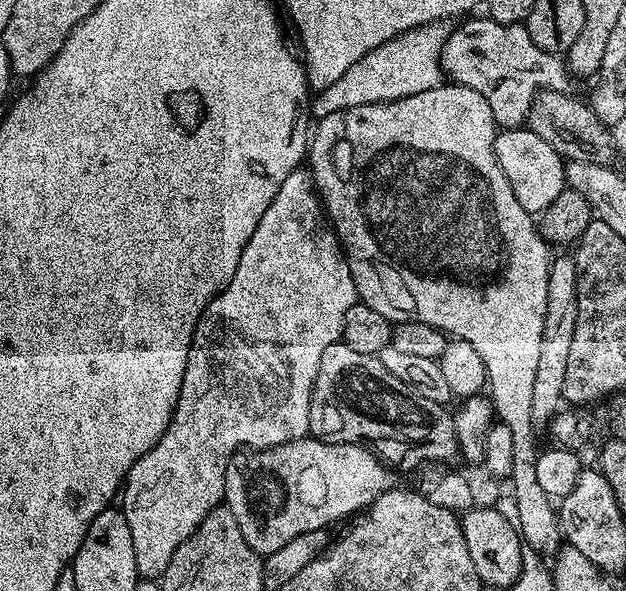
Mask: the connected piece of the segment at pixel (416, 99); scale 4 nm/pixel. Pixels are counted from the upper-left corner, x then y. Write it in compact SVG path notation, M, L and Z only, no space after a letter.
M441 84L434 88L429 88L426 92L419 92L404 99L396 99L394 102L364 104L362 107L348 108L347 110L334 112L334 114L330 116L317 119L316 125L312 130L312 137L308 142L308 169L310 175L314 178L314 187L318 189L318 197L322 200L322 209L326 217L329 218L330 225L333 226L335 234L338 235L338 241L342 243L342 252L346 256L346 263L352 272L352 280L356 284L356 292L363 304L368 308L376 308L376 312L380 312L380 316L384 316L392 324L395 322L423 322L424 324L432 324L432 328L442 330L451 339L472 344L472 348L476 348L476 352L480 355L480 360L484 360L486 380L488 383L488 397L493 405L497 421L503 422L505 426L514 430L512 432L513 472L510 477L510 484L512 484L510 494L518 508L519 524L517 527L519 533L522 535L523 543L529 549L537 551L542 556L552 556L555 555L562 546L561 526L558 523L557 511L553 501L548 497L547 493L544 492L544 488L540 486L540 483L537 482L536 460L538 459L540 448L536 446L537 429L534 423L530 421L530 417L532 416L532 388L536 385L536 368L540 360L540 340L544 336L544 316L548 308L548 276L550 275L550 259L552 254L551 251L546 251L546 249L548 249L548 243L546 239L539 234L535 219L524 208L520 208L520 200L516 200L516 192L512 192L512 184L508 184L508 176L504 176L504 172L496 160L496 152L494 151L495 133L496 123L492 116L492 108L488 108L488 100L484 100L484 96L480 96L480 92L472 92L472 88L468 88L467 86Z

